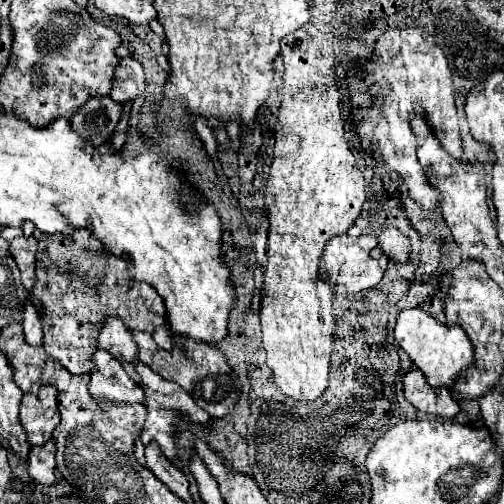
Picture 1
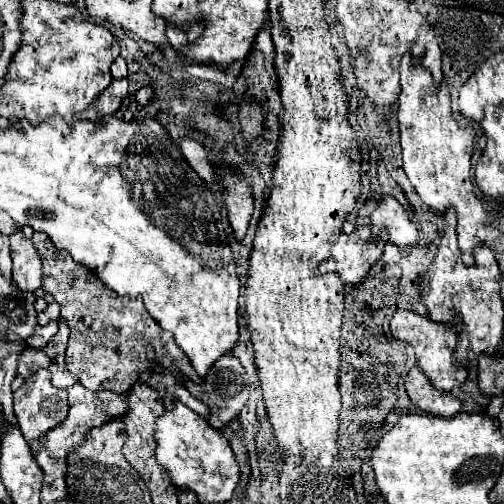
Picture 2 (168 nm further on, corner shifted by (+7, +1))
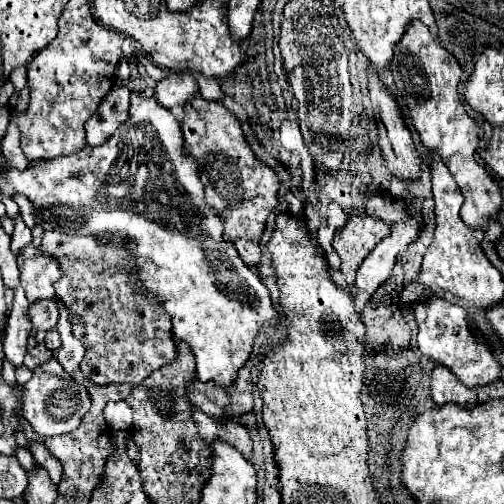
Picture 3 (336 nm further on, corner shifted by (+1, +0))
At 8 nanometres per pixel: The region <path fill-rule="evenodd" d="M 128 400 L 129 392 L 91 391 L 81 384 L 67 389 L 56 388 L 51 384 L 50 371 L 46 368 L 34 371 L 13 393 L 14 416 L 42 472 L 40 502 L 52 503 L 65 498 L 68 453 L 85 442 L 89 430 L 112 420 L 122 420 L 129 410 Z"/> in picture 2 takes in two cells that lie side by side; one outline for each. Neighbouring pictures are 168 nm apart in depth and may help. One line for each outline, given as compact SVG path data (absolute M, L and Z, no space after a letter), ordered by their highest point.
M46 368L34 371L21 388L13 393L13 405L14 416L27 442L45 436L50 429L61 424L69 410L67 390L56 388L51 384L50 371Z
M75 384L67 389L69 410L65 420L55 428L50 429L45 436L28 442L36 465L41 468L42 484L40 502L52 503L64 499L67 495L66 460L70 450L85 442L89 430L104 425L112 420L120 419L129 410L129 392L115 393L108 390L91 391L81 384Z

